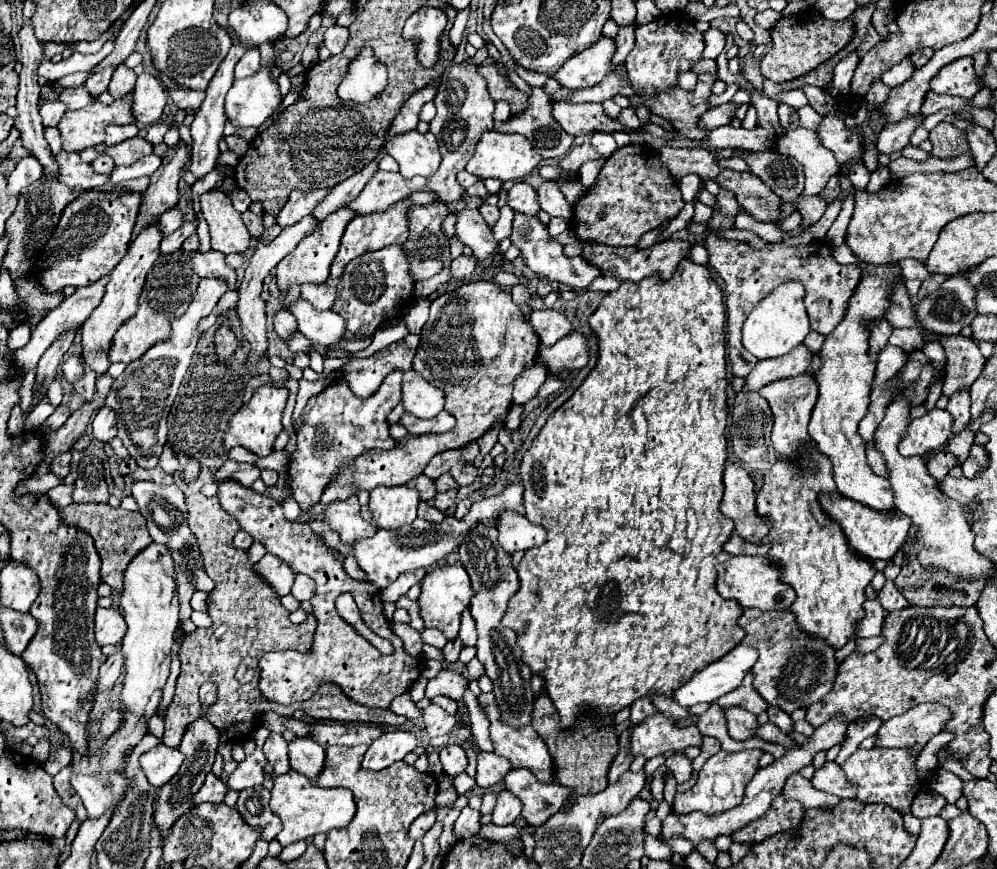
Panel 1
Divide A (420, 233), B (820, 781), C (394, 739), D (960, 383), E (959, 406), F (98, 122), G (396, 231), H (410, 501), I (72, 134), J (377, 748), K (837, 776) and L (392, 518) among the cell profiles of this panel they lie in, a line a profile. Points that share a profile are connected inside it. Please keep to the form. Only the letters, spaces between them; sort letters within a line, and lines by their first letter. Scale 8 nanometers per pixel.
A
B K
C J
D
E
F I
G
H L

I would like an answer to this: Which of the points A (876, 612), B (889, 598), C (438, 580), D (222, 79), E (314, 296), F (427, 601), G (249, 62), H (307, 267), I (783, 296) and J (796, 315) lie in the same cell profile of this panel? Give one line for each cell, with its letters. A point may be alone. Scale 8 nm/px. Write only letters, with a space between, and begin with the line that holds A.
A
B
C F
D
E
G
H
I J

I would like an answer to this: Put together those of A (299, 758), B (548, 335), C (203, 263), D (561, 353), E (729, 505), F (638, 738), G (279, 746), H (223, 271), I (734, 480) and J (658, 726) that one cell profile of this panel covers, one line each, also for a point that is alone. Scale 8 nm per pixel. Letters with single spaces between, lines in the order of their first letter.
A
B
C H
D
E I
F J
G

